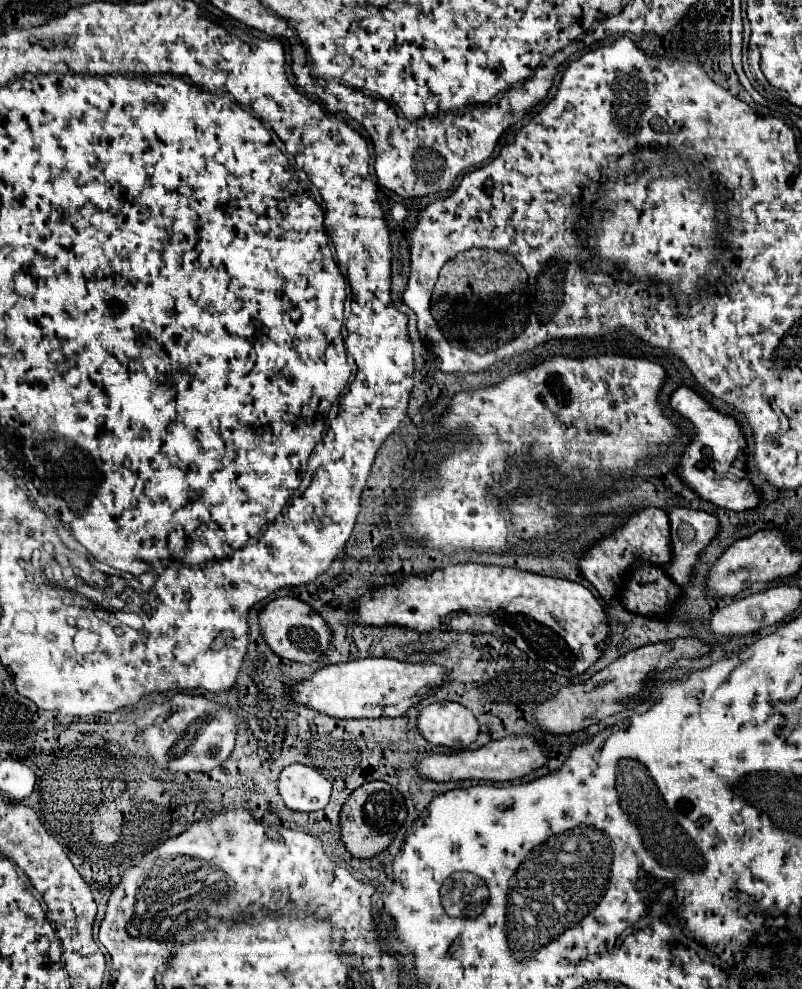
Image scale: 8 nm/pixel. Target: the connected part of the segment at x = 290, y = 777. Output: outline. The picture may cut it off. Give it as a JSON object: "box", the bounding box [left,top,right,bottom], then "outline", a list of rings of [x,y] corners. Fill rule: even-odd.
{"box":[279,764,331,812],"outline":[[[291,764],[279,776],[279,794],[287,808],[313,812],[327,806],[331,798],[331,782],[311,766]]]}

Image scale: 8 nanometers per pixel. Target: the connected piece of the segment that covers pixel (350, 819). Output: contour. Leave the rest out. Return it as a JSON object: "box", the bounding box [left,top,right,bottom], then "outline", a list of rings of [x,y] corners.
{"box":[341,782,407,858],"outline":[[[367,782],[347,798],[341,810],[341,838],[345,848],[357,858],[373,858],[393,842],[405,818],[407,806],[397,788],[387,782]]]}

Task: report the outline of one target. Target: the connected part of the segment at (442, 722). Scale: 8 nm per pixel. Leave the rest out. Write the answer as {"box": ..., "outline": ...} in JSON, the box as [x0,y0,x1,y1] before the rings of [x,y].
{"box":[419,702,479,748],"outline":[[[435,702],[421,710],[419,732],[437,746],[467,748],[477,740],[479,722],[473,712],[455,702]]]}

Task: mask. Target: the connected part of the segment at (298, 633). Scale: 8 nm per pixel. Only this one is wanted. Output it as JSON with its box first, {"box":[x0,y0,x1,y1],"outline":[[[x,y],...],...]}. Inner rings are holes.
{"box":[259,598,331,664],"outline":[[[299,598],[271,600],[259,614],[259,622],[261,622],[261,632],[265,636],[265,642],[281,658],[301,662],[301,664],[311,664],[311,662],[321,660],[329,650],[331,630],[327,626],[327,622],[307,602],[303,602]]]}

